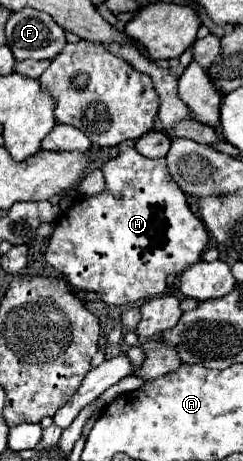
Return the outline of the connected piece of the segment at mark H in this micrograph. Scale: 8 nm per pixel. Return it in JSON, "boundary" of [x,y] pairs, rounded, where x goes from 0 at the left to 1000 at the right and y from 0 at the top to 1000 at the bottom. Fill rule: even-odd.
{"boundary":[[[514,319],[416,367],[432,380],[432,410],[399,423],[333,427],[284,458],[259,458],[202,518],[185,562],[309,631],[391,631],[440,662],[473,666],[572,662],[588,649],[646,644],[679,631],[687,597],[737,597],[827,562],[860,505],[827,475],[778,453],[761,419],[745,419],[728,397],[712,397],[679,345],[605,345],[564,332],[556,319]]]}

